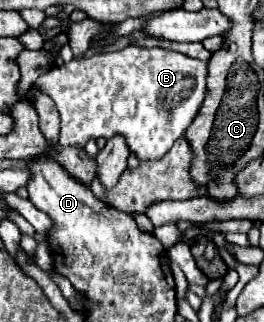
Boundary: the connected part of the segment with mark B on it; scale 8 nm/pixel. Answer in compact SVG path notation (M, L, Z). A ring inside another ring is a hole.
M136 44L126 46L118 52L100 52L90 58L72 60L64 66L54 66L50 72L42 74L34 86L44 90L56 102L60 112L60 146L84 146L88 138L112 138L114 134L122 134L130 146L130 150L140 160L156 160L168 152L172 142L184 134L192 118L196 118L208 86L208 62L190 58L182 52L172 52L164 48L142 48Z

